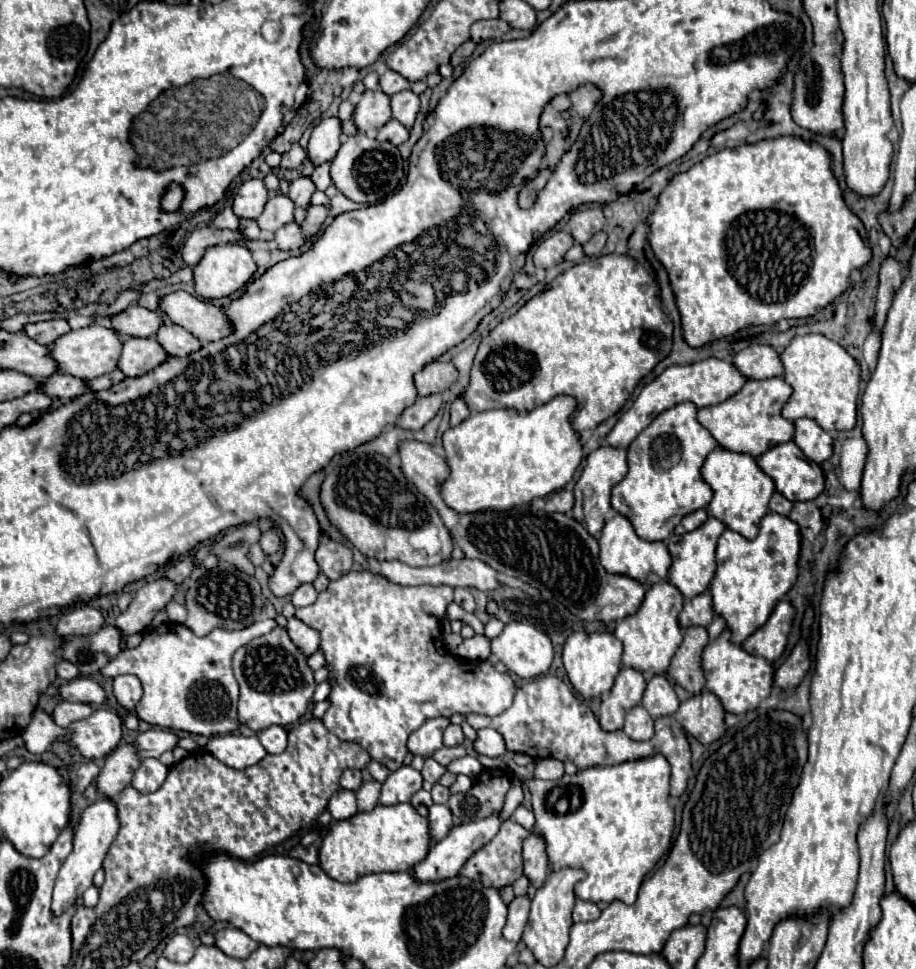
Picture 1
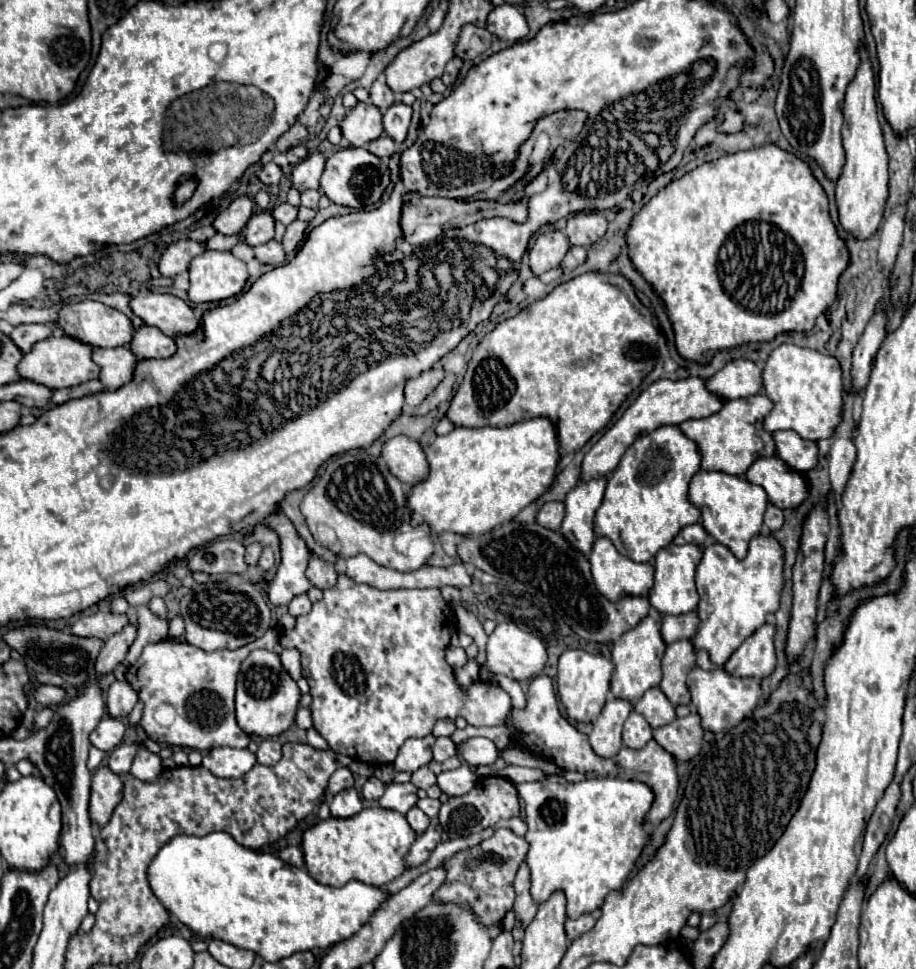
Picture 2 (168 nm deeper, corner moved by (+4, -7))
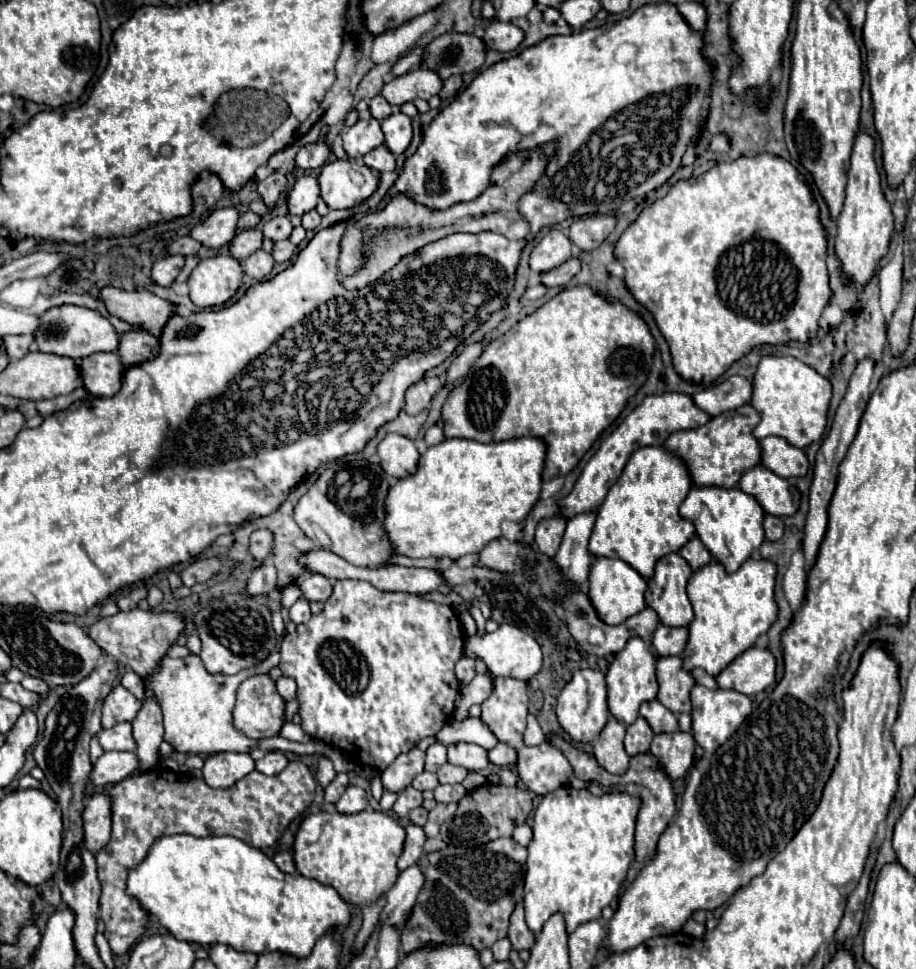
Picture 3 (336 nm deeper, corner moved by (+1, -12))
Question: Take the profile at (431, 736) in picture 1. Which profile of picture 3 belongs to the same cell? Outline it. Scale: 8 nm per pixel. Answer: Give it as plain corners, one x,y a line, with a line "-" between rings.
411,748
409,752
397,756
397,760
381,772
383,788
389,792
405,790
411,784
413,776
423,772
423,762
425,762
425,754
419,748

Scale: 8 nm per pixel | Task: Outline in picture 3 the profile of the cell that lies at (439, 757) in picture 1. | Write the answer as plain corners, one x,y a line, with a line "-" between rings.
443,764
443,766
437,770
437,776
439,776
439,782
441,782
441,784
457,784
457,782
463,782
463,780
465,780
467,770
461,768
461,766

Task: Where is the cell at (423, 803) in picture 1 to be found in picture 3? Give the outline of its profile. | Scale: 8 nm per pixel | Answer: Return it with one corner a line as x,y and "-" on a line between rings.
407,824
405,830
407,830
407,838
405,838
399,862
397,862
399,870
405,870
405,868
417,864
419,856
423,854
423,844
425,844
425,832
423,832
423,828
417,828
415,824

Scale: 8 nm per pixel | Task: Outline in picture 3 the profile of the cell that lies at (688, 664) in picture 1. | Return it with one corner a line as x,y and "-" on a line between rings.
679,656
657,658
657,682
657,700
665,708
669,708
673,714
691,712
689,692
695,686
695,680
689,672
683,670
683,662

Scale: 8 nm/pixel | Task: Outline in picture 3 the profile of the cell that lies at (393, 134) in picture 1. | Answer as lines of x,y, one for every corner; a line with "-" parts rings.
377,146
373,152
363,156
365,166
377,170
377,172
393,172
395,170
395,156
385,148
385,146

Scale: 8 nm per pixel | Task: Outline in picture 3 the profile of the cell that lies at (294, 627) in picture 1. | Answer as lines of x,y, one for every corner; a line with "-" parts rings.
281,676
281,678
277,680
277,692
279,692
279,696
281,696
285,702
289,702
289,700
295,698
295,690
297,690
297,686
293,684
293,680
285,680
285,676

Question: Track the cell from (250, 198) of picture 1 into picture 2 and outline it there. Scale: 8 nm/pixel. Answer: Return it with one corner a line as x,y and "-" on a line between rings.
242,195
234,199
224,211
220,211
220,215
214,219
214,227
218,233
224,233
224,235
240,233
246,227
252,213
254,213
254,201

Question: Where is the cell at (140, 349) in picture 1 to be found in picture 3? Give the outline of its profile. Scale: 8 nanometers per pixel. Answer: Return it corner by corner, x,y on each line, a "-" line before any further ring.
97,352
79,362
83,388
93,396
115,396
121,388
123,364
115,352

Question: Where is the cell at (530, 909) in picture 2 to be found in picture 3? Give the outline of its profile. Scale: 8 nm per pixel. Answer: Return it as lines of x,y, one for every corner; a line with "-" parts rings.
519,902
511,914
511,924
509,924
509,934
507,938
511,940
513,950
531,950
535,944
533,932
525,924
525,914
523,914
523,902

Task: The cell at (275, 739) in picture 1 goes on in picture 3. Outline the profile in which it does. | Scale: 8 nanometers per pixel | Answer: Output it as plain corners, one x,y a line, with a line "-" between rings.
267,752
265,758
255,762
255,770
259,770
265,776
275,776
275,774
279,774
287,766
287,762
289,760
285,758
283,752

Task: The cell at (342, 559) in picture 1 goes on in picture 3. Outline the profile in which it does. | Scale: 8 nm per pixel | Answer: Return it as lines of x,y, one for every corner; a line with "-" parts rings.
305,572
305,580
301,582
299,588
309,602
325,602
333,592
331,582
325,576
313,572

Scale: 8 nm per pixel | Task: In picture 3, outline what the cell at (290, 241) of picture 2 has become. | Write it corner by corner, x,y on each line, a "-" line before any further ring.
283,240
283,242
275,242
271,256
277,264
283,264
283,262
289,262
293,258
295,250
297,250
297,246
293,246
289,240

